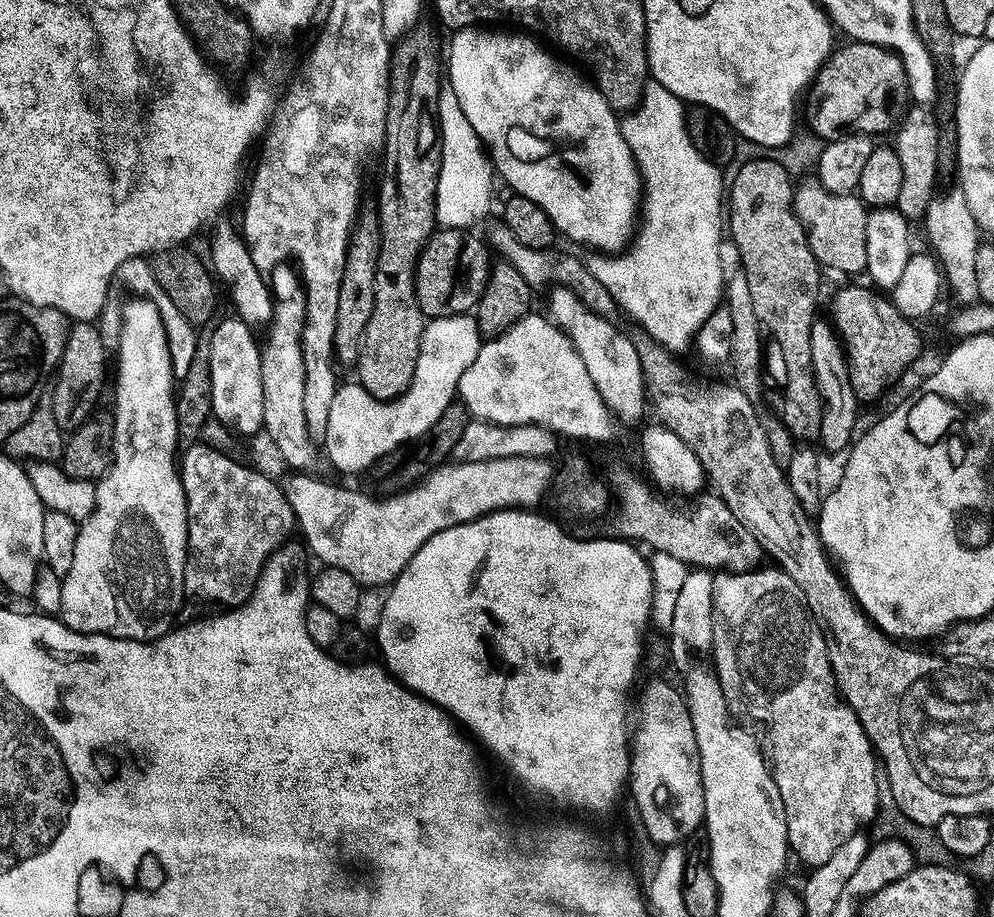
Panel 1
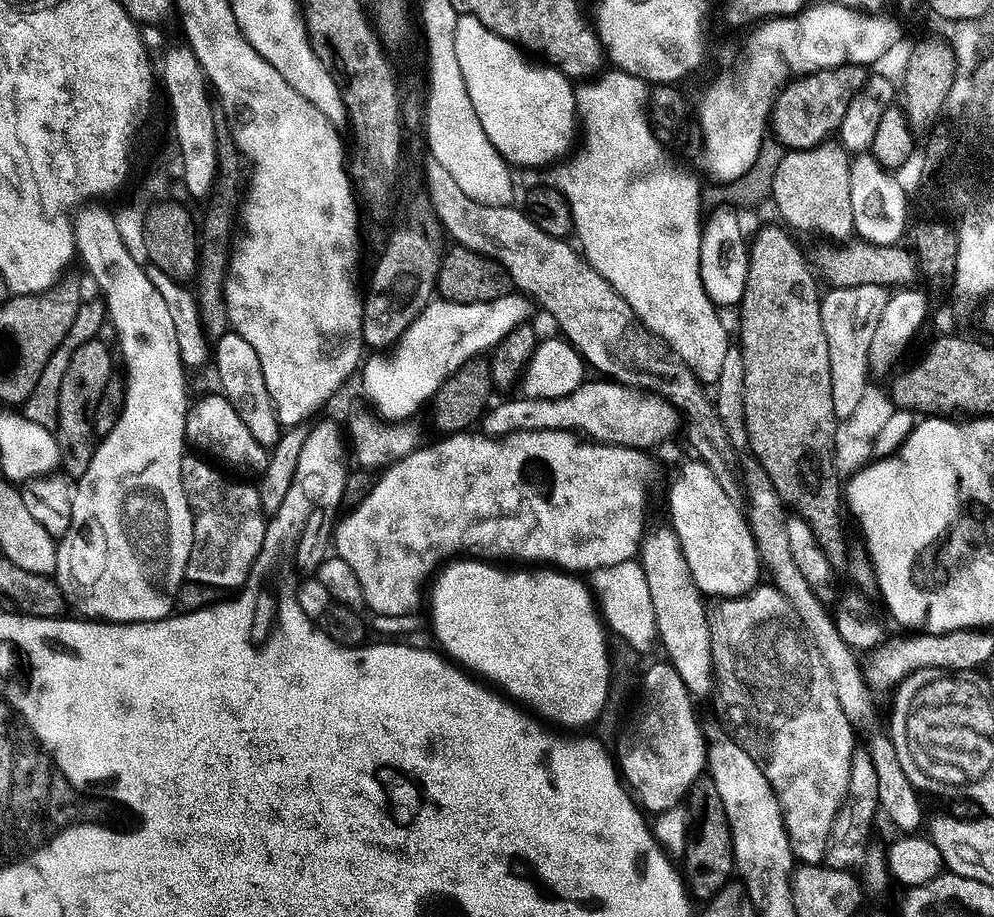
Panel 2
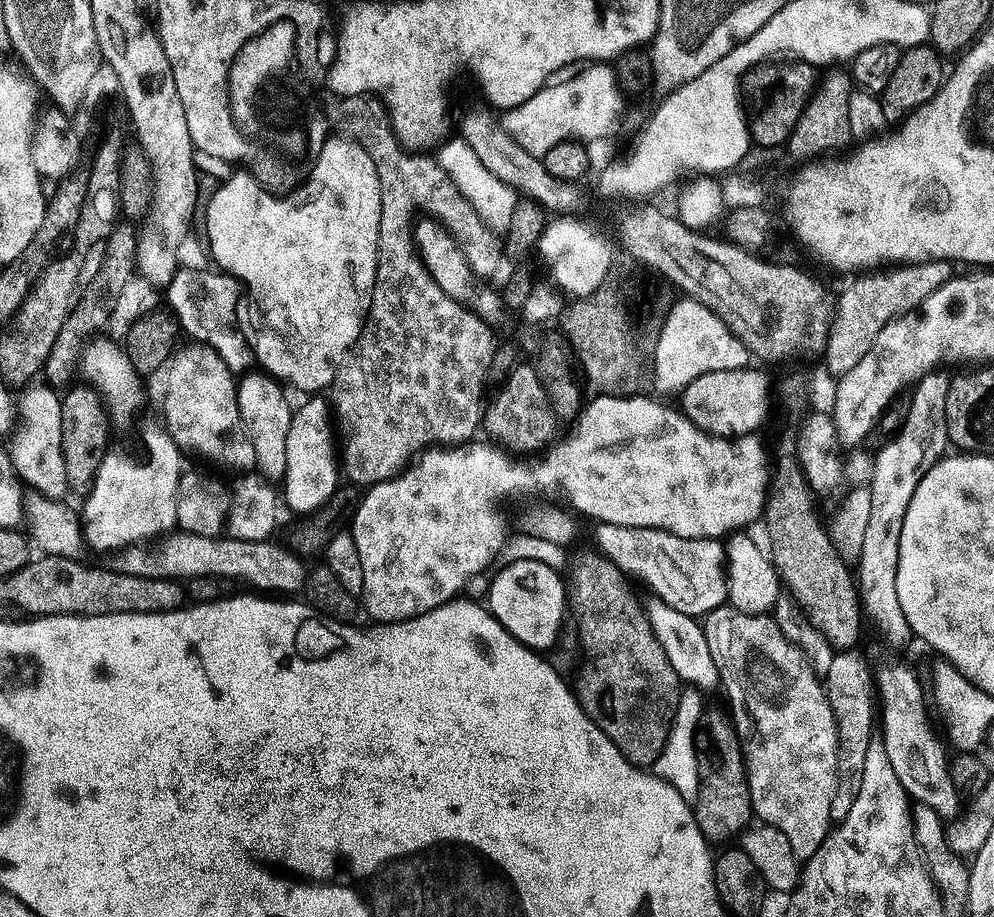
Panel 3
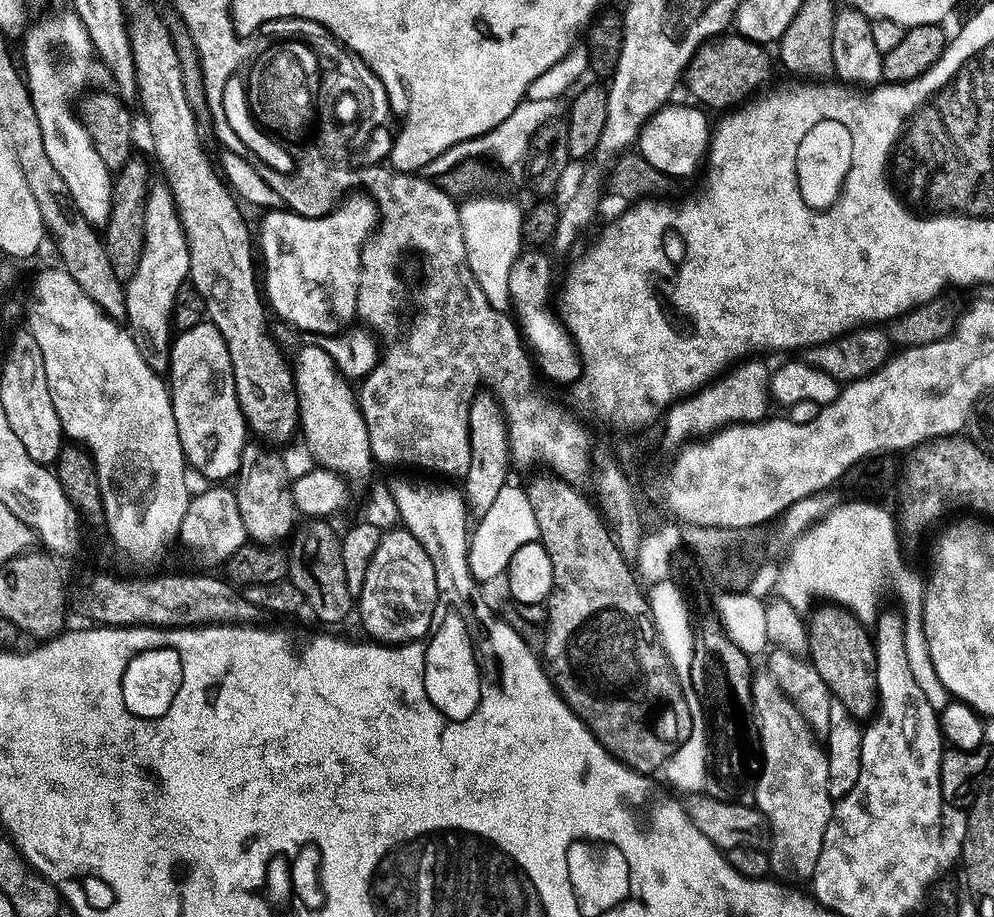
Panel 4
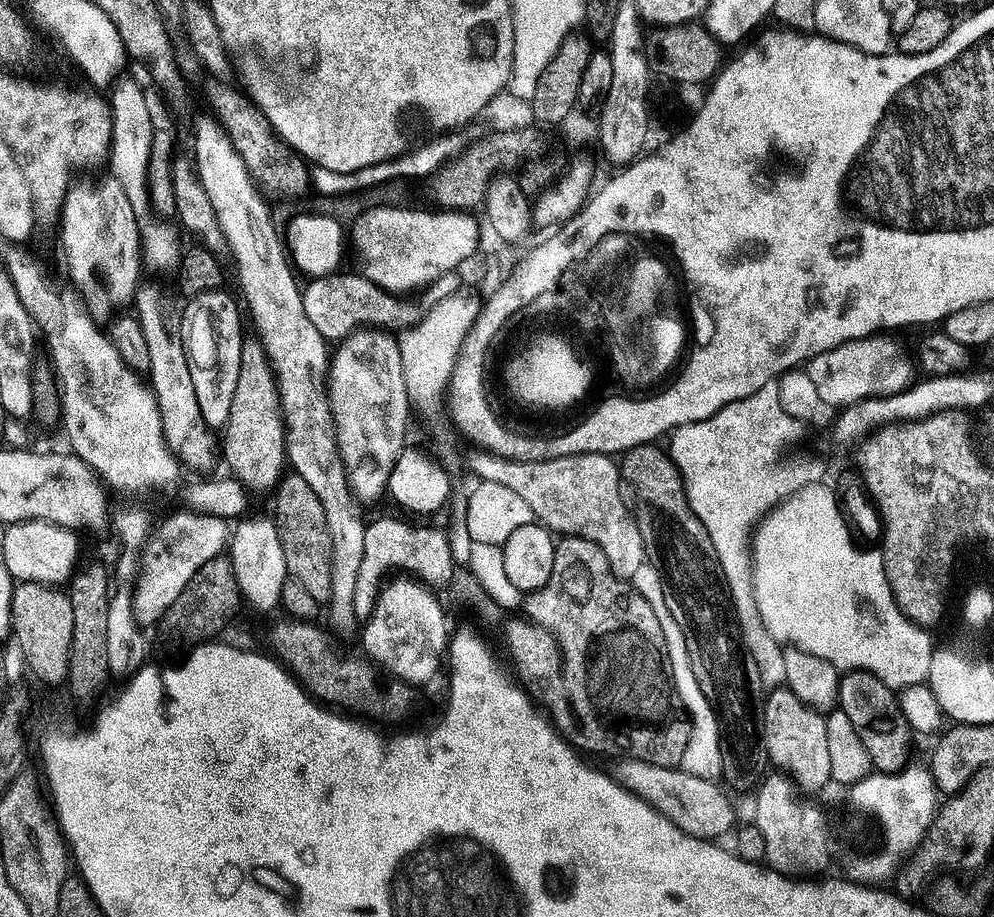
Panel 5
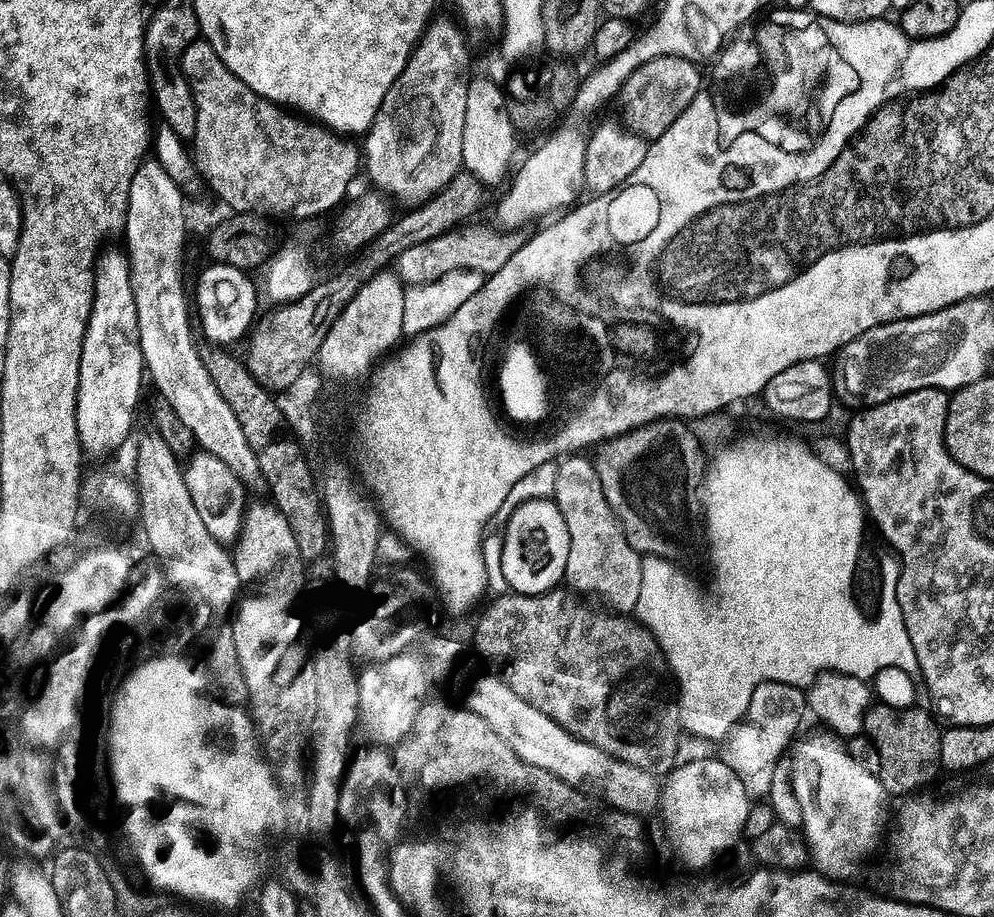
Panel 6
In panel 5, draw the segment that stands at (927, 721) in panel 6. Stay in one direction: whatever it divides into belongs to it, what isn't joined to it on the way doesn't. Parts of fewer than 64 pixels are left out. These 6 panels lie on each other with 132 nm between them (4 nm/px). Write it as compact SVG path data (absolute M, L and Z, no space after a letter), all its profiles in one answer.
M849 672L840 682L838 708L846 714L846 718L850 718L858 738L862 738L862 746L866 746L866 754L870 754L876 772L900 772L908 767L913 759L914 731L903 716L900 696L893 688L869 672Z

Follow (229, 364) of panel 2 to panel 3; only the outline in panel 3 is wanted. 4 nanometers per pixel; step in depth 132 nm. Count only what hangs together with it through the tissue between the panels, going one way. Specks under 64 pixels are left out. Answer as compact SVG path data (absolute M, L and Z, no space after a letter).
M252 370L239 381L236 393L244 428L248 431L250 442L254 446L256 468L265 481L283 481L286 474L286 442L290 439L290 426L294 415L294 404L288 401L289 393L279 380L260 370Z

